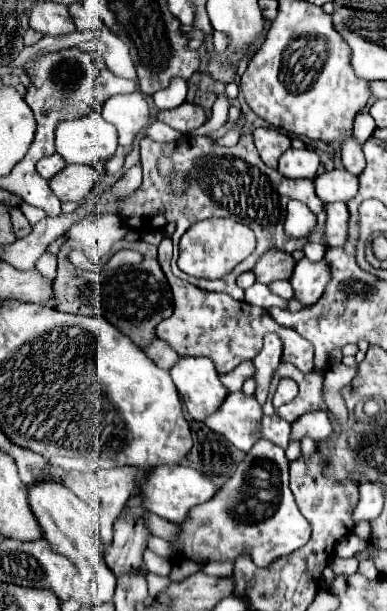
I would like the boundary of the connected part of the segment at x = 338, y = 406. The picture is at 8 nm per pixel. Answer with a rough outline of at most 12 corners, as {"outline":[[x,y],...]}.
{"outline":[[332,365],[324,375],[322,395],[338,425],[348,419],[342,389],[358,367]]}

